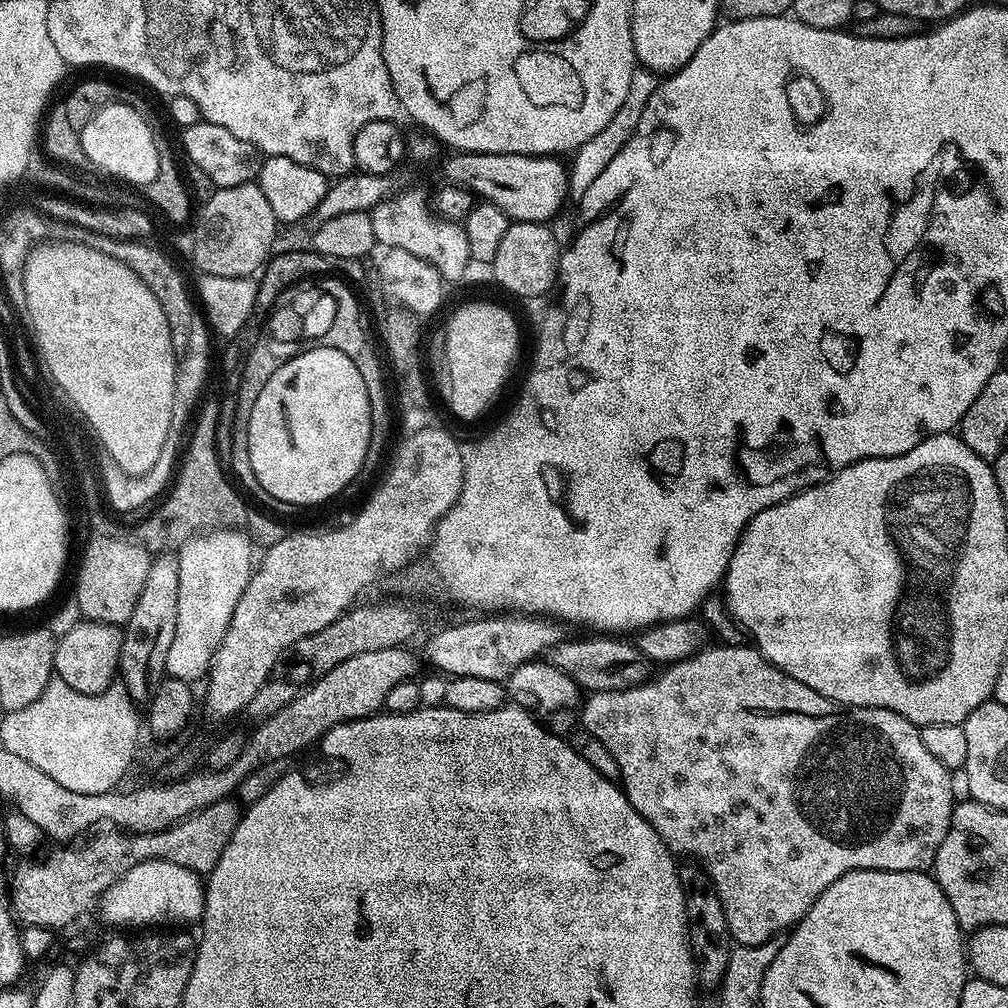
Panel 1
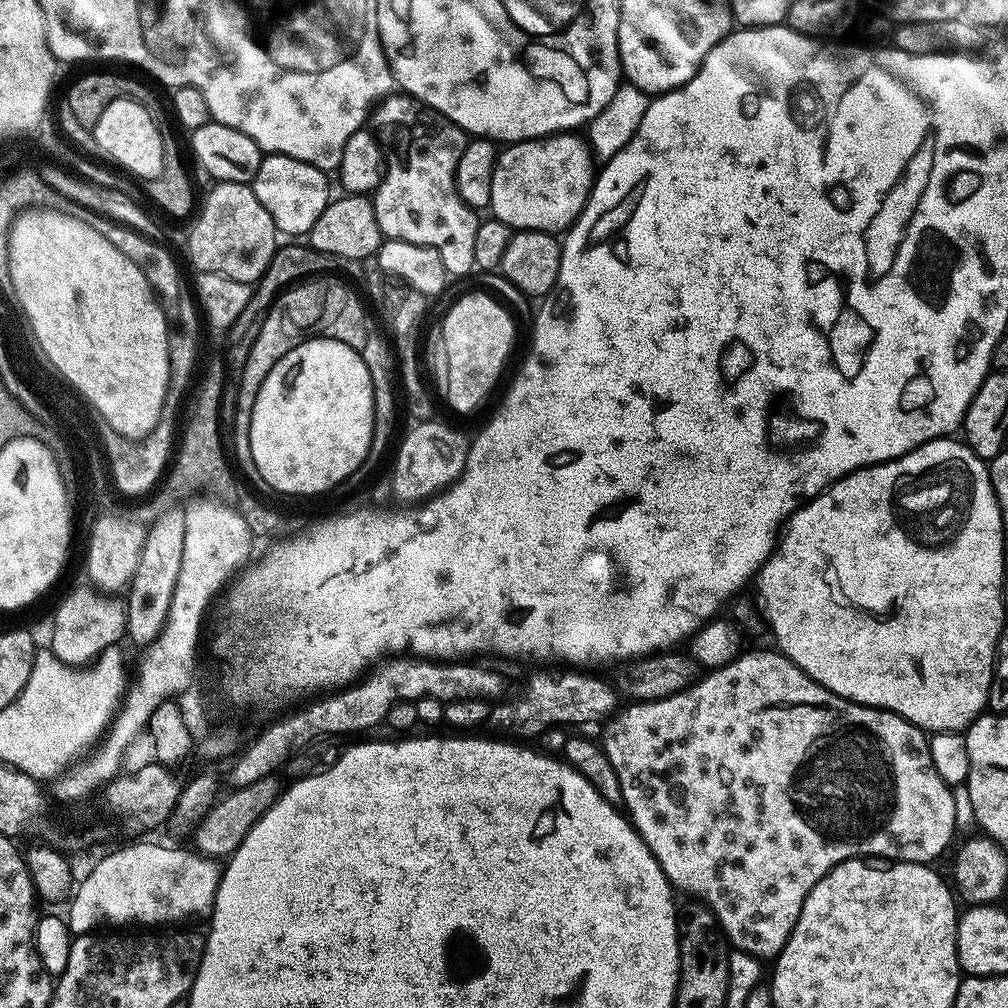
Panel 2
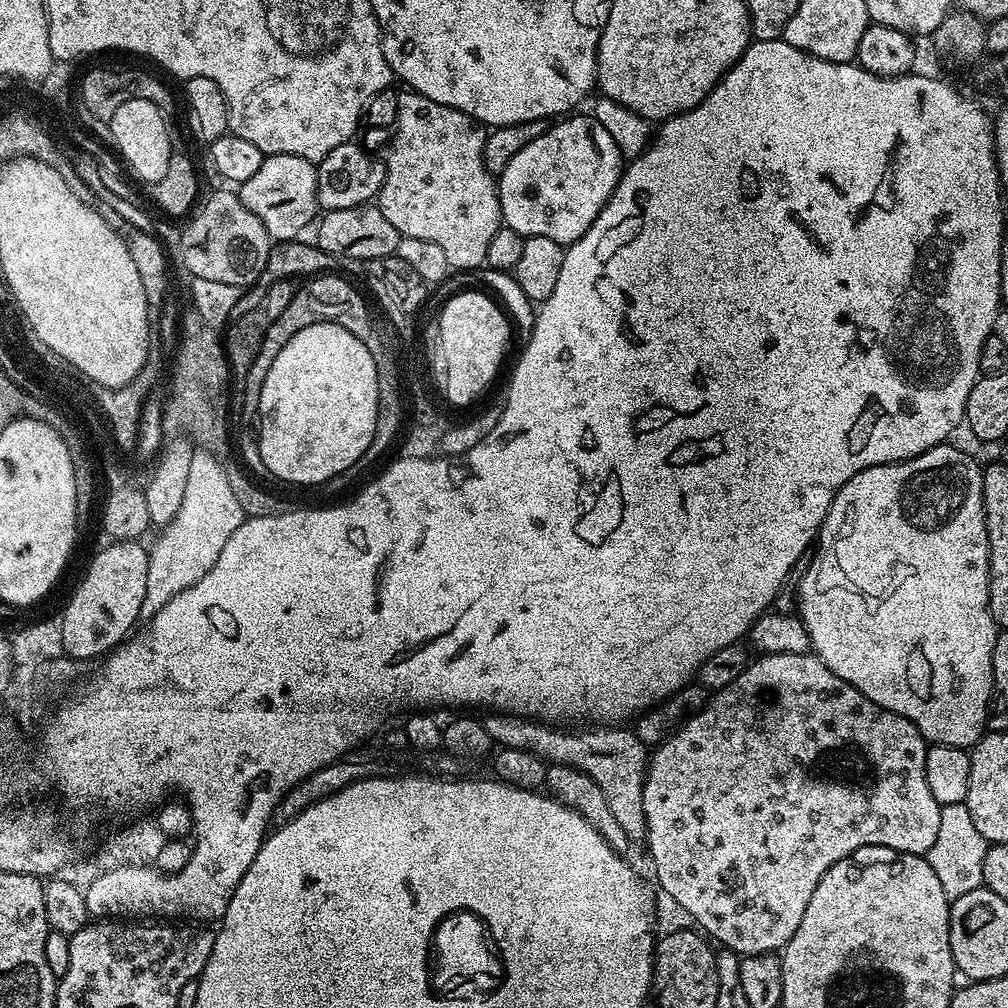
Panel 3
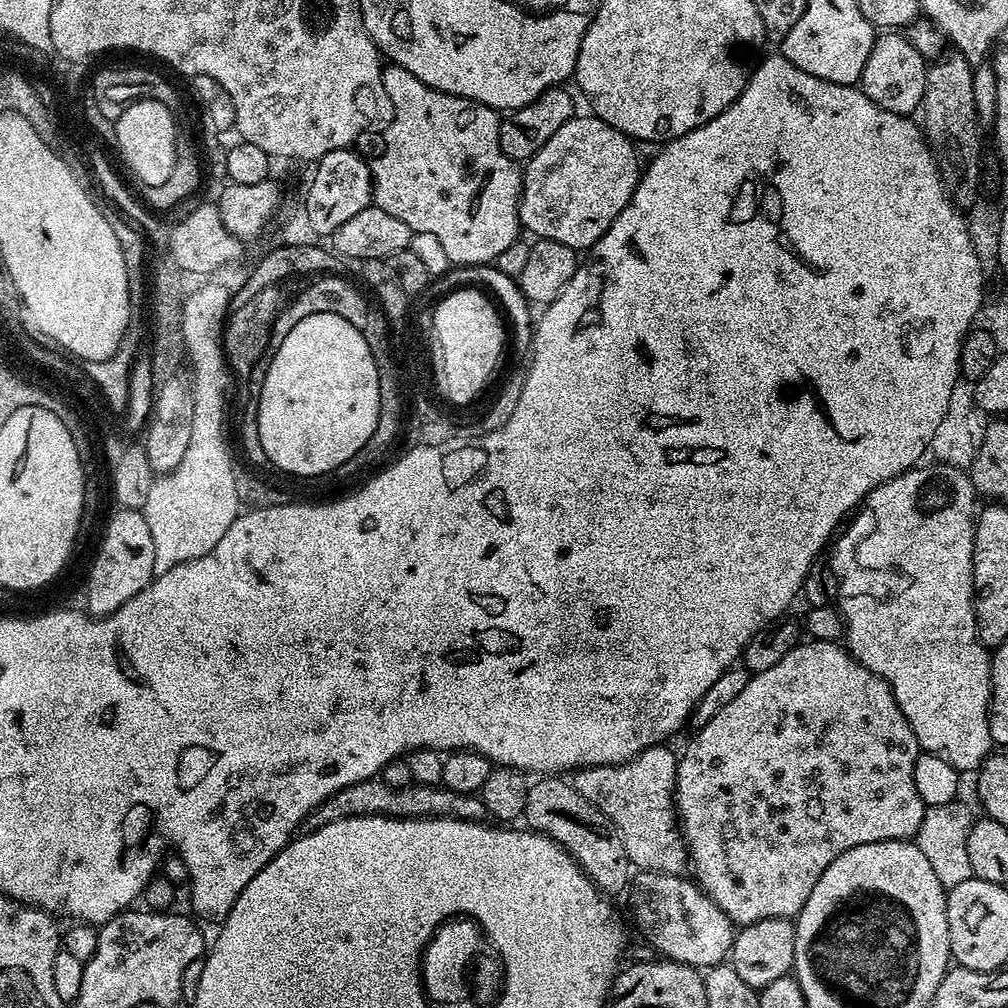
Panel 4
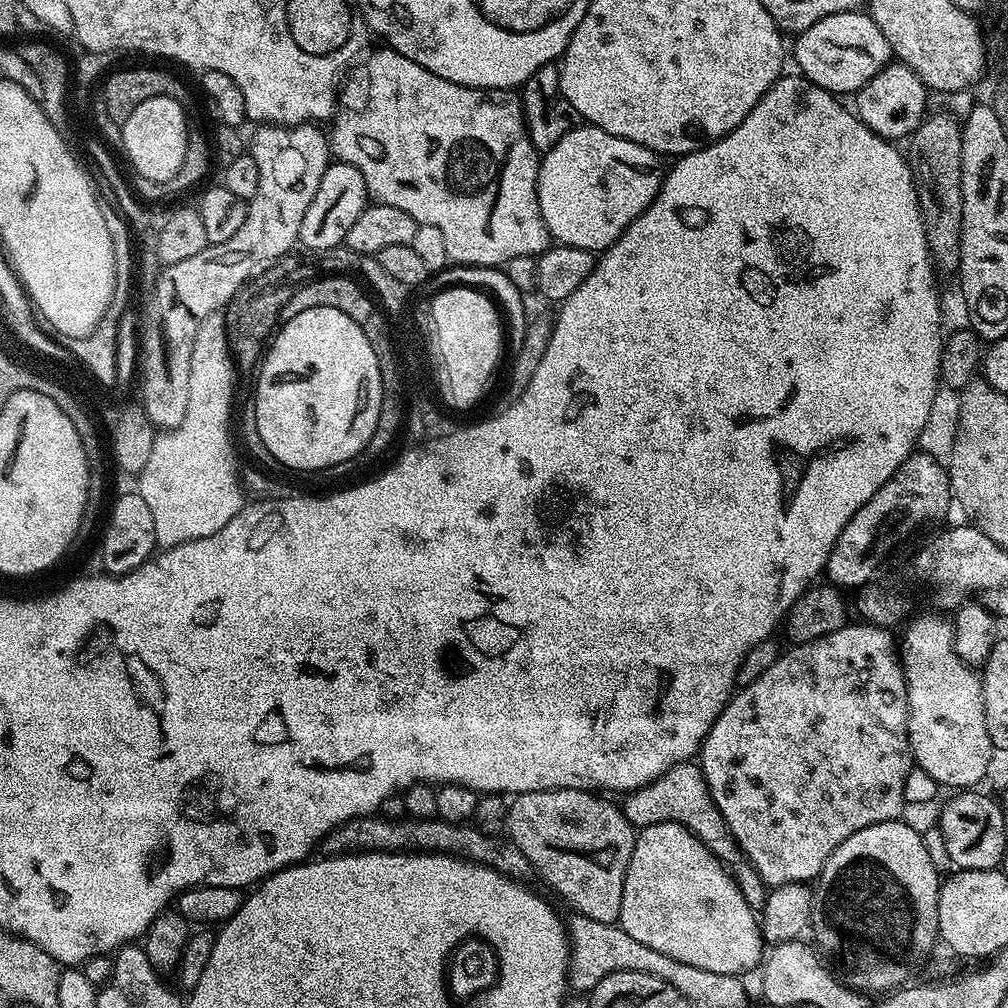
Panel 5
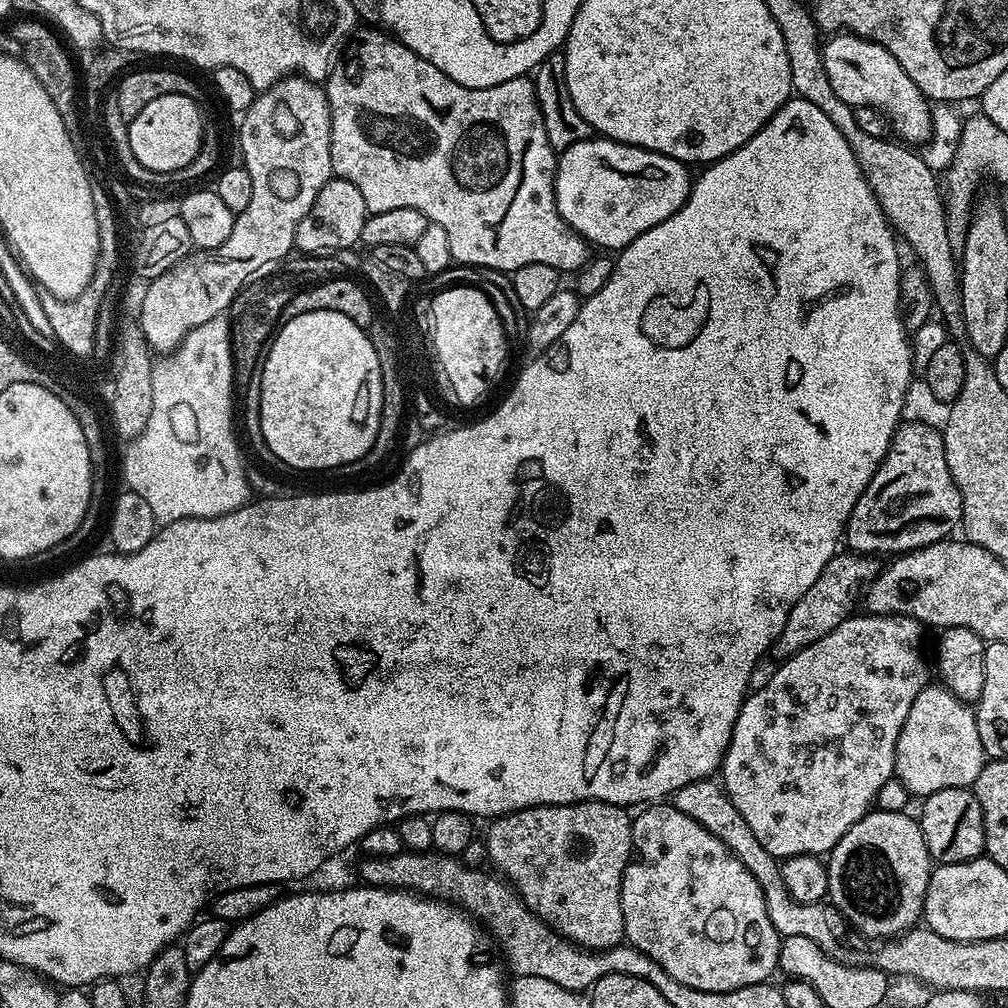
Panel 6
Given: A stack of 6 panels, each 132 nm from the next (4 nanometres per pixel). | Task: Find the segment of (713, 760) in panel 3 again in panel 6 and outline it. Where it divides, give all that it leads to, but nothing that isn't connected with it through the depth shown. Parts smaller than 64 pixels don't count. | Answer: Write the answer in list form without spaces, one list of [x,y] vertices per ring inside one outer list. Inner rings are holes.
[[[860,615],[849,616],[834,630],[830,630],[826,638],[818,638],[818,642],[798,650],[798,654],[783,661],[779,665],[780,669],[757,692],[755,689],[745,699],[743,706],[740,707],[738,718],[734,722],[730,746],[724,751],[724,763],[718,769],[724,793],[728,795],[730,802],[734,802],[738,814],[746,818],[750,830],[754,830],[754,838],[758,838],[758,842],[762,842],[762,846],[766,846],[766,850],[770,850],[770,854],[777,858],[800,854],[823,857],[831,853],[833,846],[843,838],[846,830],[850,830],[850,826],[857,824],[867,812],[873,811],[876,795],[882,790],[882,786],[886,786],[888,780],[893,779],[896,771],[898,734],[902,734],[902,726],[910,714],[910,706],[914,706],[914,698],[918,698],[920,691],[929,683],[928,664],[924,661],[925,625],[912,616]]]

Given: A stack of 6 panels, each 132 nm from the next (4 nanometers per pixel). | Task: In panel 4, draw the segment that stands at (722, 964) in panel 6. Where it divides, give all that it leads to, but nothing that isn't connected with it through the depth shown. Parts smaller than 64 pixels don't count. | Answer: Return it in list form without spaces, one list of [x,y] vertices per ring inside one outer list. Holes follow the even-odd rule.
[[[640,872],[637,877],[634,880],[636,893],[632,896],[632,912],[636,915],[637,926],[648,935],[647,943],[661,957],[676,960],[679,964],[689,964],[697,970],[707,970],[729,959],[734,925],[728,915],[701,890],[699,884],[691,879],[684,880],[683,875],[667,876],[665,872]]]

